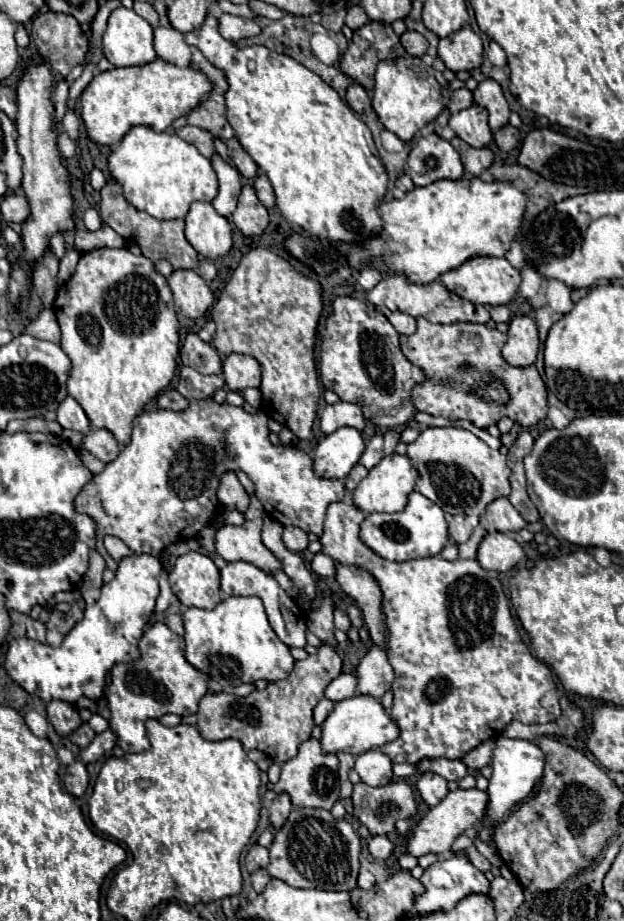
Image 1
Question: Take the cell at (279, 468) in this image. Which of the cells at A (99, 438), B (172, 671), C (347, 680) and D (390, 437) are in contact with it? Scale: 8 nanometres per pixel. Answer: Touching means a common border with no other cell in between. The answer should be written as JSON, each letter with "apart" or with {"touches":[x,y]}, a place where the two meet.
{"A":{"touches":[115,457]},"B":"apart","C":"apart","D":"apart"}

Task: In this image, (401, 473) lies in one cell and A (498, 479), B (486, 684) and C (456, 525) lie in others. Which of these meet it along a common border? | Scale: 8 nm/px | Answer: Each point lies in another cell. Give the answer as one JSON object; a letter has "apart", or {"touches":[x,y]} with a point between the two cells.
{"A":{"touches":[413,468]},"B":{"touches":[356,506]},"C":"apart"}

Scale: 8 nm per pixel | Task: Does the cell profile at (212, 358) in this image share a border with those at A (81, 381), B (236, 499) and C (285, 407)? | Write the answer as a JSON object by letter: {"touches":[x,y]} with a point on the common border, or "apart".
{"A":{"touches":[178,353]},"B":"apart","C":{"touches":[216,349]}}

